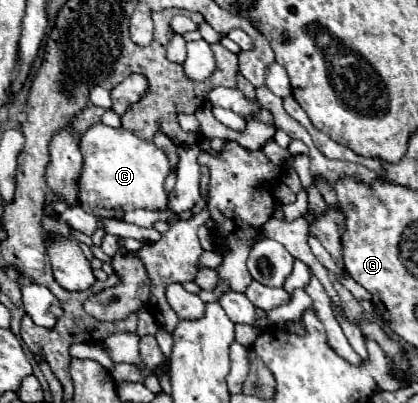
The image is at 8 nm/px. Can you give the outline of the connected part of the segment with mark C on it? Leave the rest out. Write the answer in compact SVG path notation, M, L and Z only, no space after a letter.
M96 125L80 137L80 151L84 155L84 165L78 181L78 199L84 211L122 219L122 213L132 209L164 209L164 179L170 173L170 161L154 143L140 139L122 127L112 129Z

